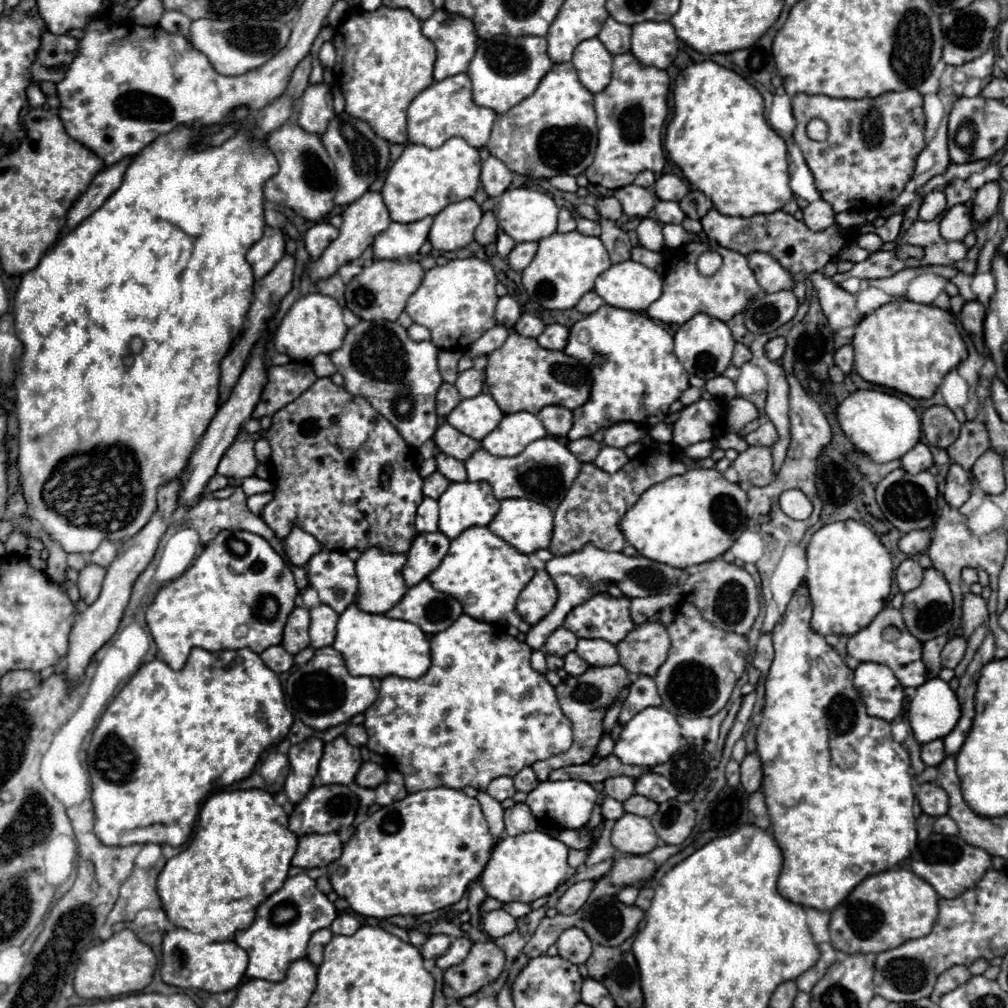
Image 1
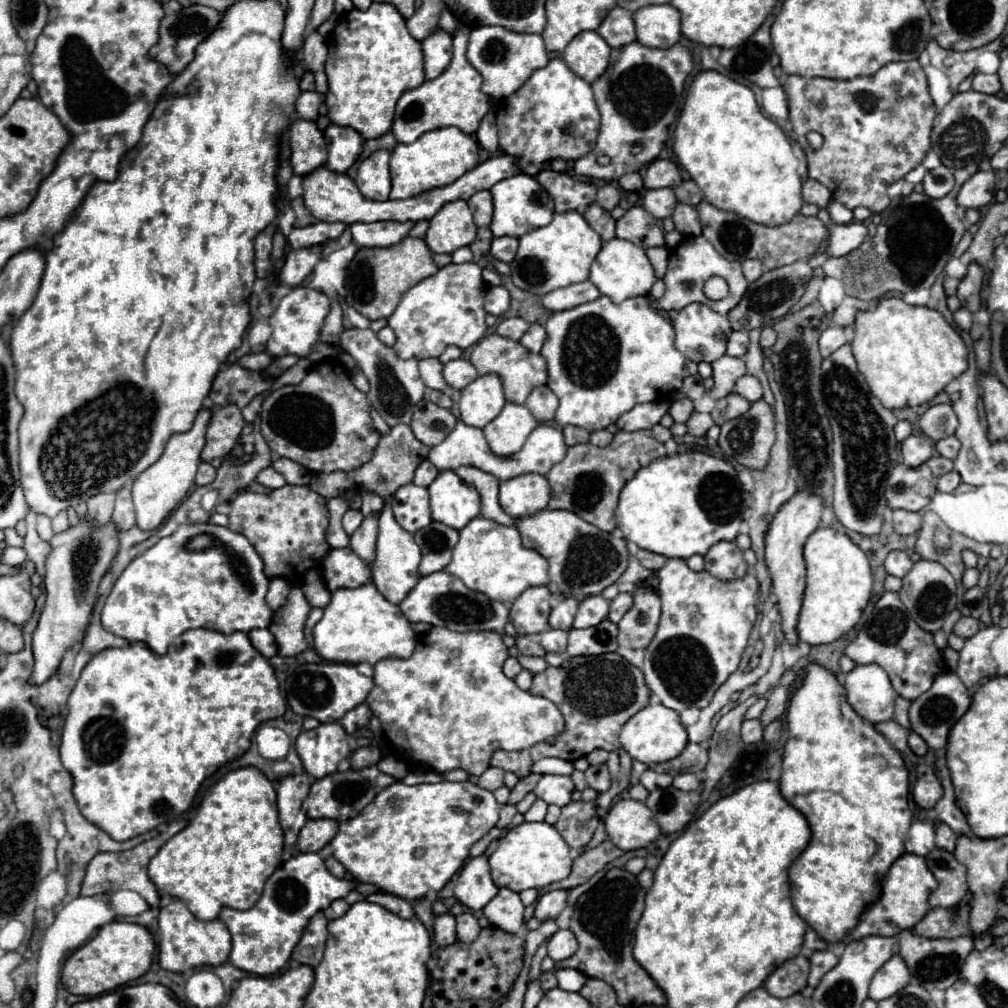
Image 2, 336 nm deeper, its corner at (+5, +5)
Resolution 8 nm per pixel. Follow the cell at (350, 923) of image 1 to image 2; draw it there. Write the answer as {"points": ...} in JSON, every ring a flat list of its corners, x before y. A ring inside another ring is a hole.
{"points":[[335,900,327,910,325,910,325,916,329,920,335,920,335,918,341,918,345,912,349,910,349,904,345,900]]}

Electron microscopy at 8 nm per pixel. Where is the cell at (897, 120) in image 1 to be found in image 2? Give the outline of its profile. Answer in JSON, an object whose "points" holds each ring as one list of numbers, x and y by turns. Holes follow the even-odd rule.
{"points":[[917,60,889,62,873,76,859,76,851,80,787,76,783,88,789,96,789,120,793,124,793,138,807,154,809,178,825,184,833,194,833,200,845,204,849,210,863,206,871,212,883,212,889,206,887,188,917,168,931,148,929,136,935,120,935,104,927,88,925,72],[809,132,819,132,823,136,823,146,819,150,813,150,807,144,805,136]]}

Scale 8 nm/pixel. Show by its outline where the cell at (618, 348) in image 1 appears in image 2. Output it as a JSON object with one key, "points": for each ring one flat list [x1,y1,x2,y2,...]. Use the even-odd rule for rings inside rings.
{"points":[[601,296,577,308,551,314,545,328,547,340,541,348,541,356,547,362,547,386,559,398,559,408,555,412,555,422,559,426,571,424,585,428,587,432,603,430,615,424,617,418,631,410,635,404,665,400,671,392,681,388,687,376,697,374,697,364,675,350,673,326,661,314,657,314,647,296,627,298,621,304,615,304,607,296]]}

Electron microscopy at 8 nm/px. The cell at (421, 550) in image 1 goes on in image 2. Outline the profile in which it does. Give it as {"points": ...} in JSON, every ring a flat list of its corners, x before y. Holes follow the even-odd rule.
{"points":[[431,522,415,534,415,542,421,546,423,558,419,564,419,574,427,576,443,570,451,562,453,546,459,540,459,532,441,522]]}

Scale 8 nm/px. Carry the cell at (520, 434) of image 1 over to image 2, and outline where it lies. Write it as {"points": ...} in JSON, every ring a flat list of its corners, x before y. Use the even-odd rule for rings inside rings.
{"points":[[507,402,501,414,493,422,489,422,483,432,493,454,511,456,523,448,535,426,537,420,525,406]]}

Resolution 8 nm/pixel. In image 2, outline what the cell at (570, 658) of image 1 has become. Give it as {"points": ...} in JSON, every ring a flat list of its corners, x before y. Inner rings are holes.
{"points":[[549,628,547,632,541,634,541,646,547,652,565,654,565,648,567,648,567,632,565,630,553,630,553,628]]}

